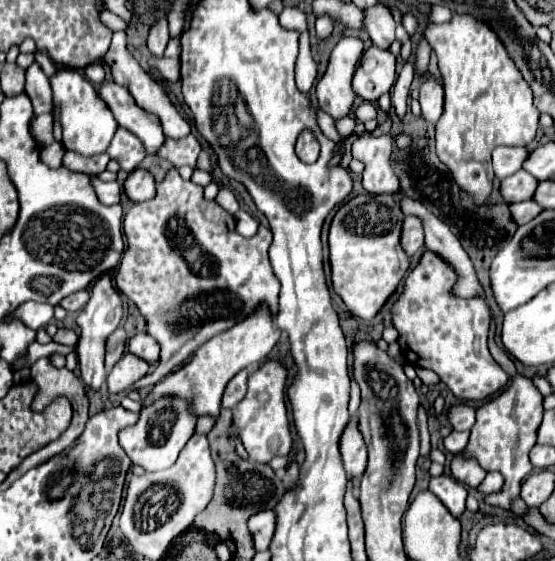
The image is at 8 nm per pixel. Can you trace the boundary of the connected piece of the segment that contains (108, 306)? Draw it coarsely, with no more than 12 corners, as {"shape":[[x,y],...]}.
{"shape":[[108,275],[78,315],[82,381],[104,383],[106,339],[122,321],[122,299]]}

